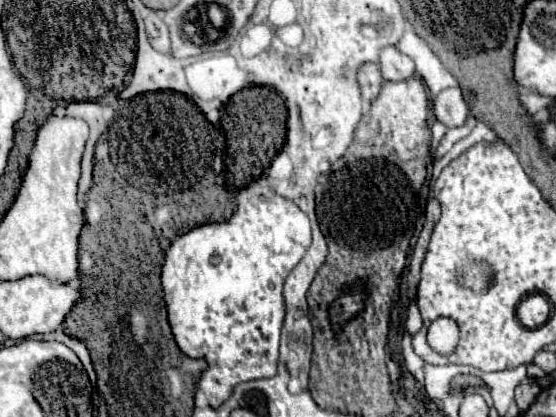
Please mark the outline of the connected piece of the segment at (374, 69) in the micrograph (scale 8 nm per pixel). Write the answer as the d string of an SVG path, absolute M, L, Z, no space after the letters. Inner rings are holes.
M363 63L361 69L357 69L357 83L361 89L363 101L365 103L373 101L381 89L381 83L383 83L379 67L375 63Z

